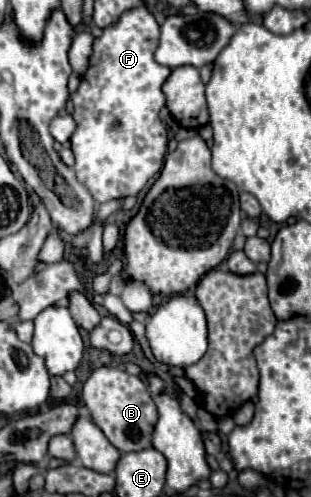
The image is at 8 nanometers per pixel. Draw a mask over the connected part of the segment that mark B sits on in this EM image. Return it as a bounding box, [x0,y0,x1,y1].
[83,366,159,454]

